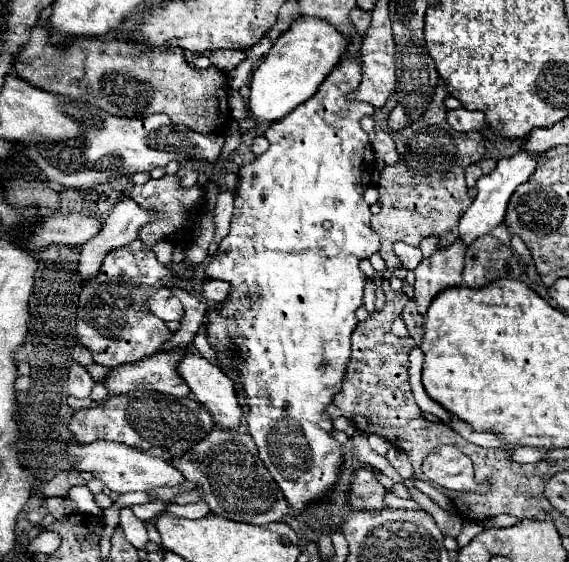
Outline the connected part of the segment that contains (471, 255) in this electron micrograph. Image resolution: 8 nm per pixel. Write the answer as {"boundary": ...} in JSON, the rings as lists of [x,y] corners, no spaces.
{"boundary":[[[494,235],[476,239],[466,249],[466,265],[462,279],[466,287],[480,289],[498,279],[520,279],[522,269],[510,247],[496,241]]]}

